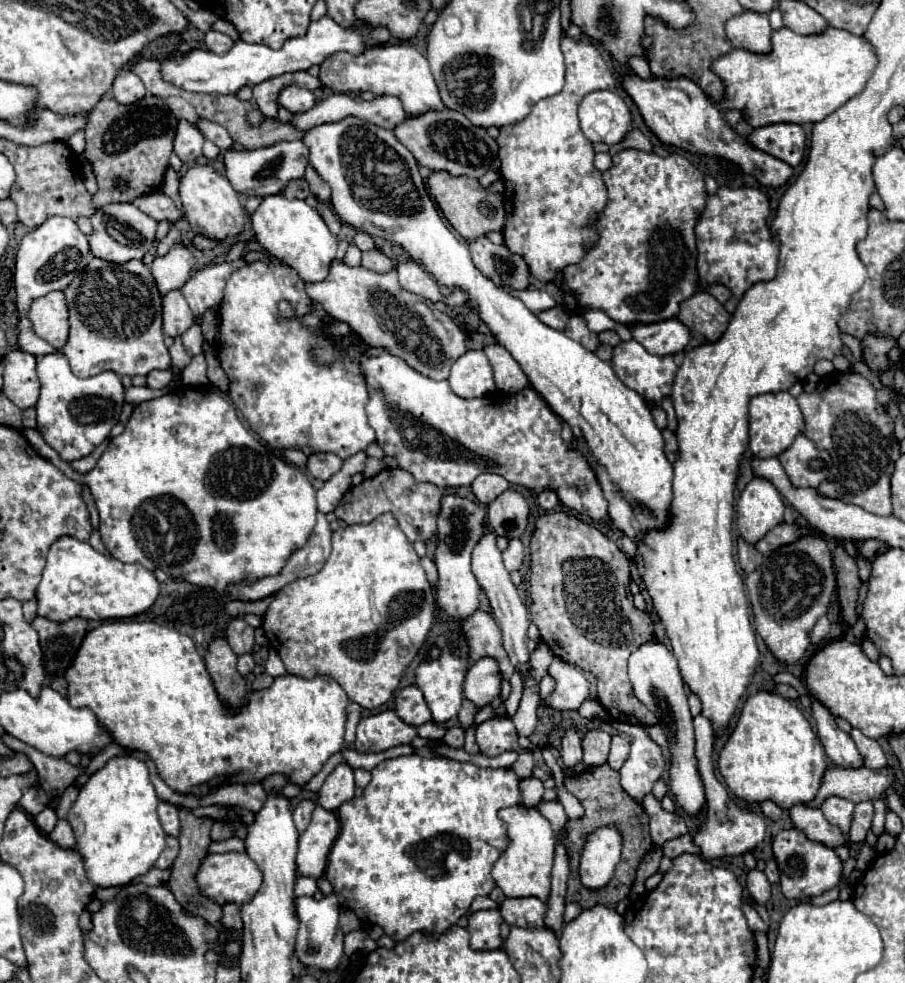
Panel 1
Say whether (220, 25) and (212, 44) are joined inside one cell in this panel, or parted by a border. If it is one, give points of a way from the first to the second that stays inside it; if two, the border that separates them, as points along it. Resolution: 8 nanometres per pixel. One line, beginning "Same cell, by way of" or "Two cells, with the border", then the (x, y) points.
Two cells, with the border (212, 29), (215, 29), (217, 32), (221, 32), (221, 34), (226, 34), (227, 36), (230, 36), (234, 40), (234, 42)

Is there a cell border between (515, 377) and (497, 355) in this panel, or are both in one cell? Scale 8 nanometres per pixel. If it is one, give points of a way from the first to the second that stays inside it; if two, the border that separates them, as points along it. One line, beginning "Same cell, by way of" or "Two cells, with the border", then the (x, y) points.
Same cell, by way of (516, 376)

